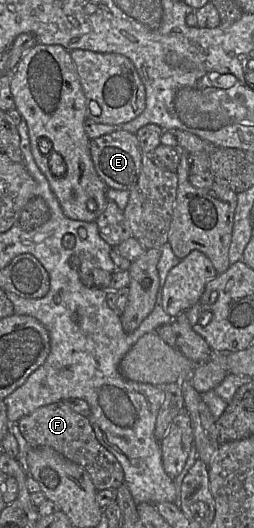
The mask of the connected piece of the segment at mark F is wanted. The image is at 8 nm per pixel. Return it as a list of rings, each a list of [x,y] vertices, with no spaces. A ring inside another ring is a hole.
[[[59,401],[22,417],[17,425],[31,447],[50,447],[67,459],[84,467],[95,488],[116,490],[125,483],[124,471],[117,458],[97,439],[87,417],[74,412],[65,401]]]

